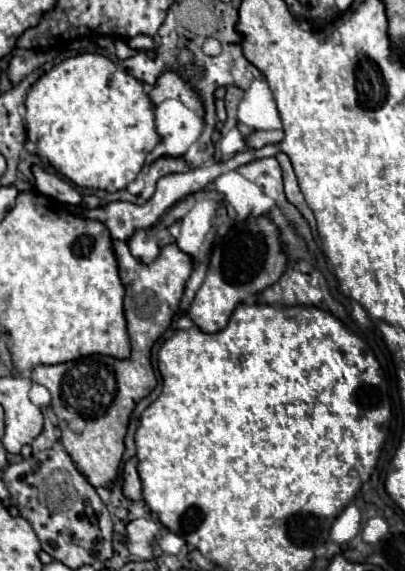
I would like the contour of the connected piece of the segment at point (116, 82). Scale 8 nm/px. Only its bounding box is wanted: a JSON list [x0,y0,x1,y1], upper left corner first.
[26,53,158,192]

